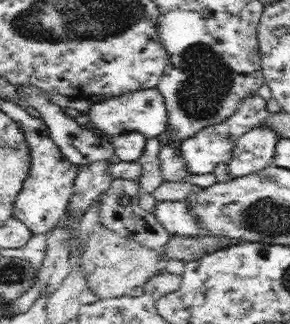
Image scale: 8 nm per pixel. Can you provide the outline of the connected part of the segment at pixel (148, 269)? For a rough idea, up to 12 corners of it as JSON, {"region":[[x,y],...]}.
{"region":[[96,222],[79,261],[100,299],[162,270],[164,252]]}

